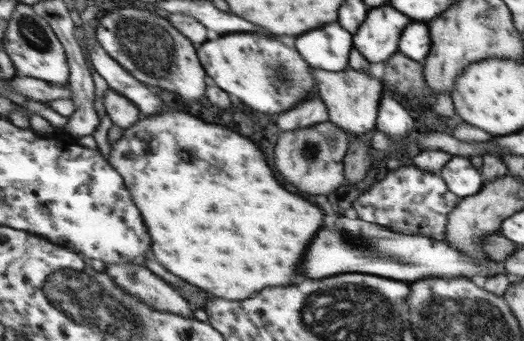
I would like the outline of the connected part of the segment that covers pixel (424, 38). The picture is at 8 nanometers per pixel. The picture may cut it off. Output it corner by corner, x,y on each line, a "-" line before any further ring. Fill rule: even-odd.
413,22
403,31
399,51
419,62
425,62
431,53
433,41
427,22

